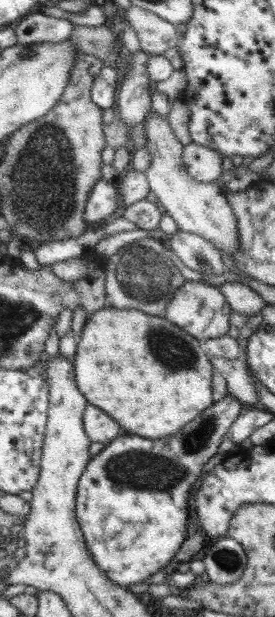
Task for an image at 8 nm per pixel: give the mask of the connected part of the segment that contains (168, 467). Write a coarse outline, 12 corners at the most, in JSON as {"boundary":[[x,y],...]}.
{"boundary":[[246,405],[173,436],[120,434],[90,459],[76,518],[127,589],[168,569],[189,495]]}

